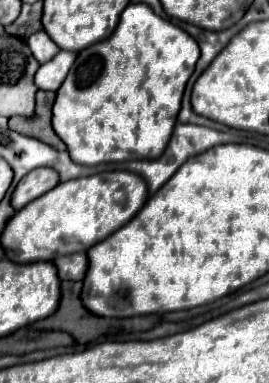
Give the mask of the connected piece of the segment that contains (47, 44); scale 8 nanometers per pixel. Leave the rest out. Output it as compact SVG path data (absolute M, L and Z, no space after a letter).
M38 31L38 33L30 35L28 47L30 47L30 51L32 51L32 55L36 57L38 63L50 61L50 59L60 51L60 47L48 37L46 31Z

